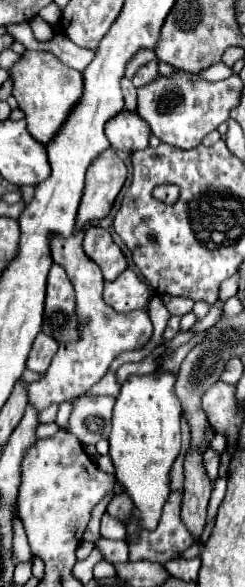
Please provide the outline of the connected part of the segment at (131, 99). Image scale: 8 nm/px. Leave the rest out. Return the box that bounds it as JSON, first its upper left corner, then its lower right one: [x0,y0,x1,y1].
[121,78,137,112]

